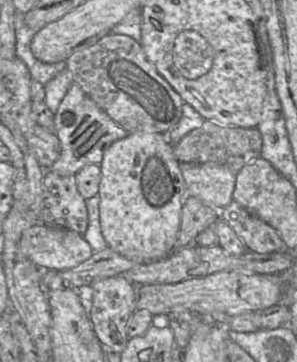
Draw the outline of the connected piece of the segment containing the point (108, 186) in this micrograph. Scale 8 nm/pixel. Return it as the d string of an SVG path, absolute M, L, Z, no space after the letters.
M129 133L112 143L100 163L99 221L102 235L110 247L135 262L148 262L168 256L175 249L183 201L188 194L179 161L165 134Z

